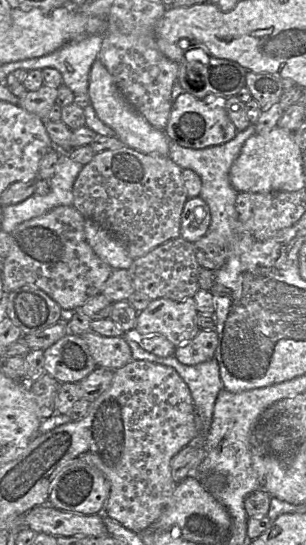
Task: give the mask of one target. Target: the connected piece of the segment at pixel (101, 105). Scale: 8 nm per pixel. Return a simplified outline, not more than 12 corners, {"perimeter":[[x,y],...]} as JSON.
{"perimeter":[[99,59],[89,97],[99,119],[138,152],[167,157],[170,141],[126,100]]}

